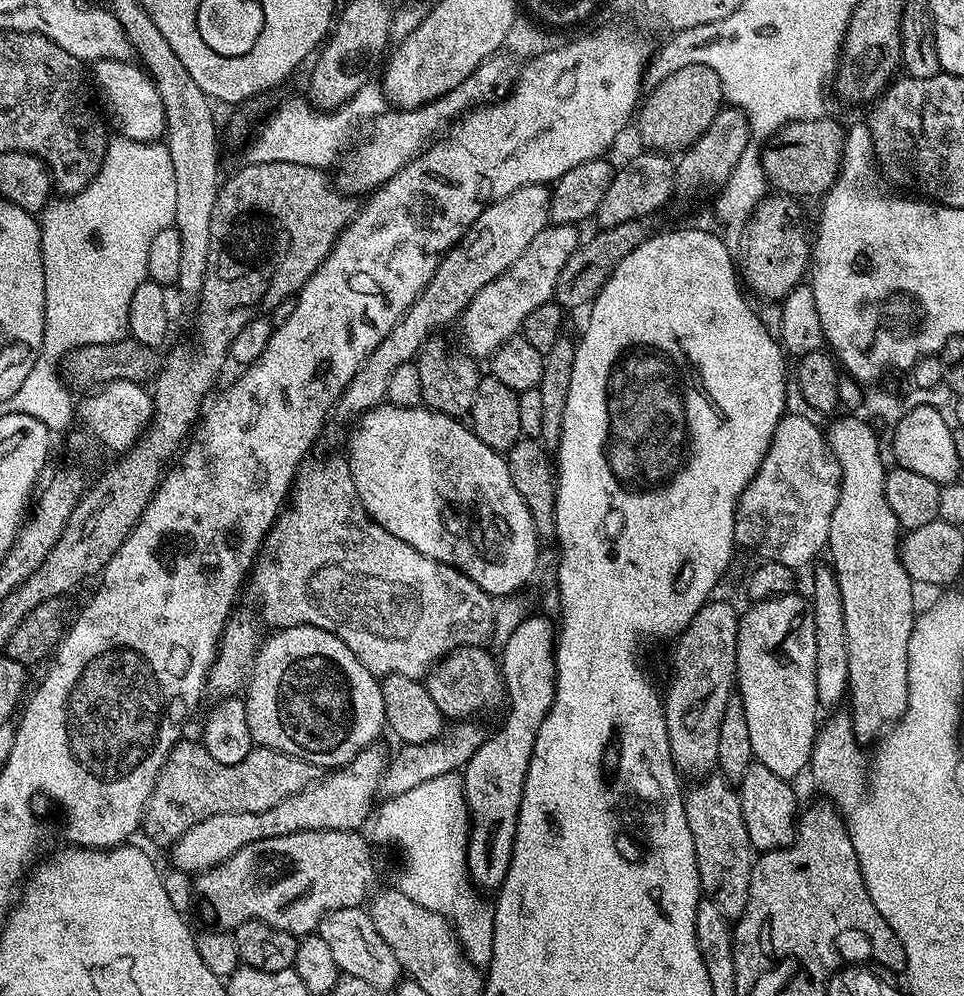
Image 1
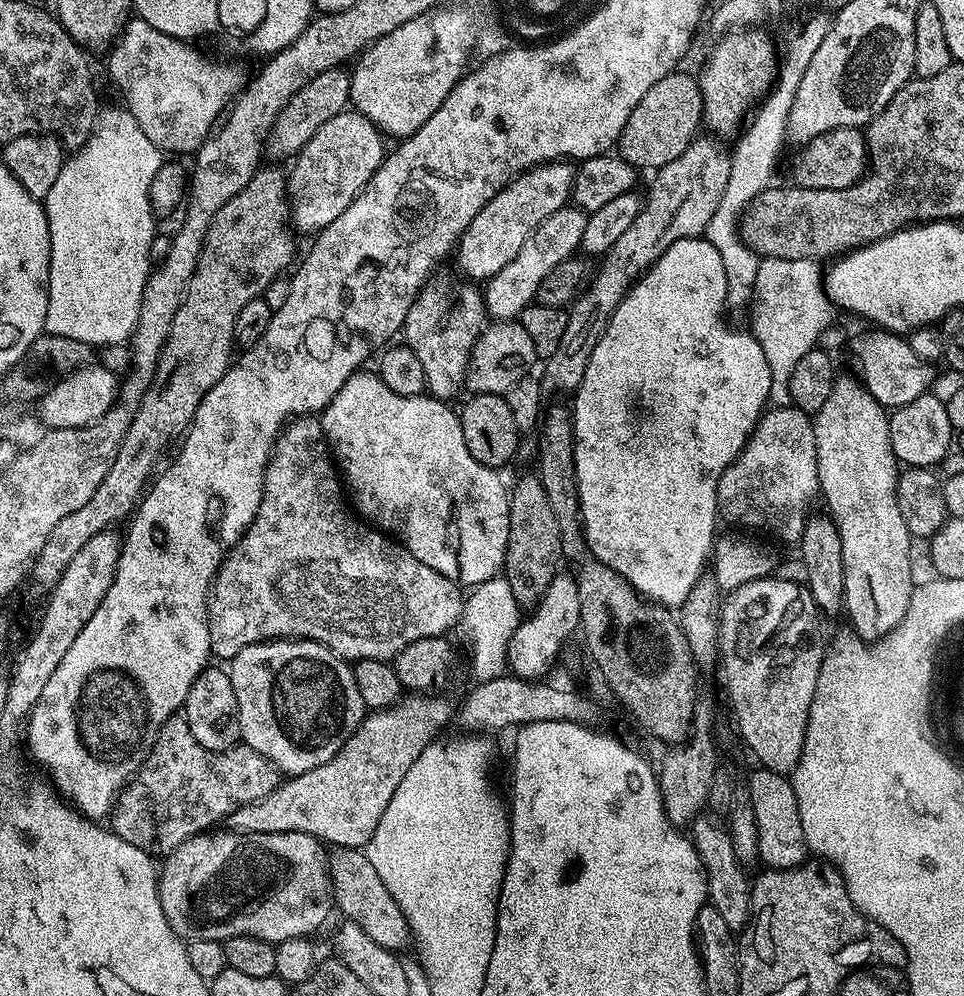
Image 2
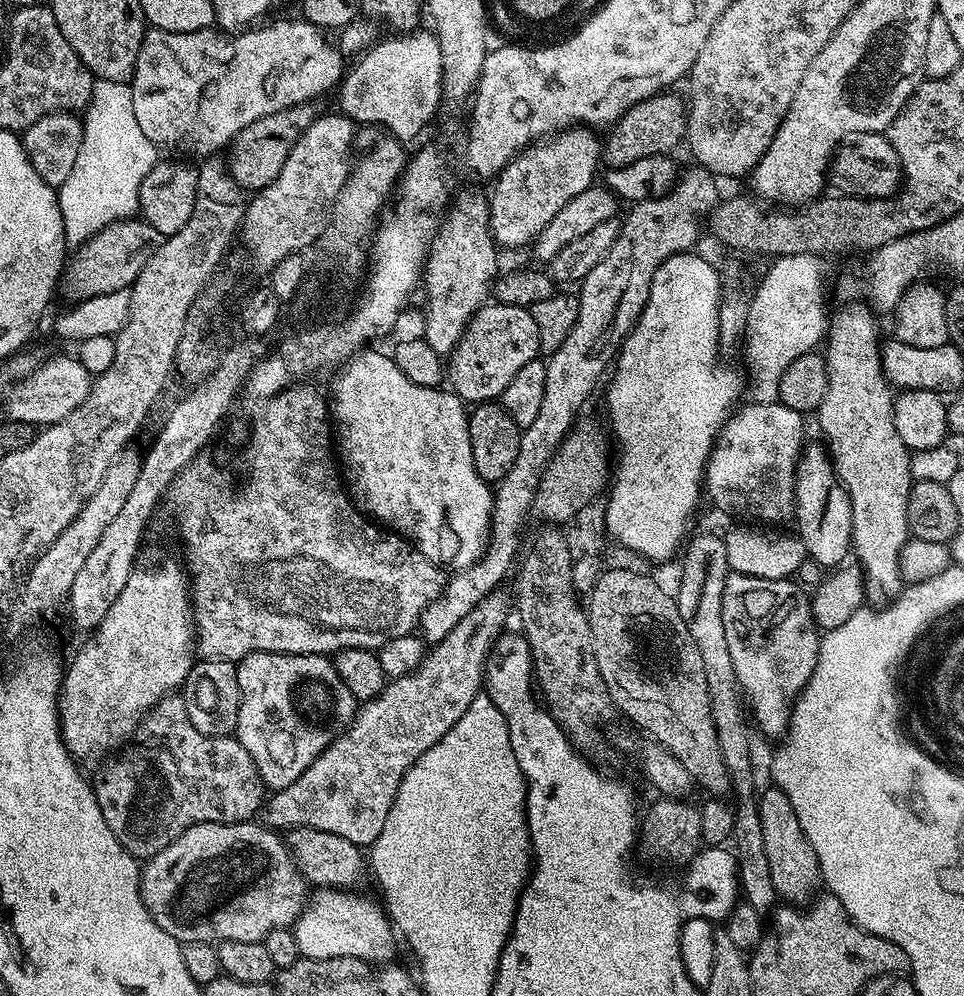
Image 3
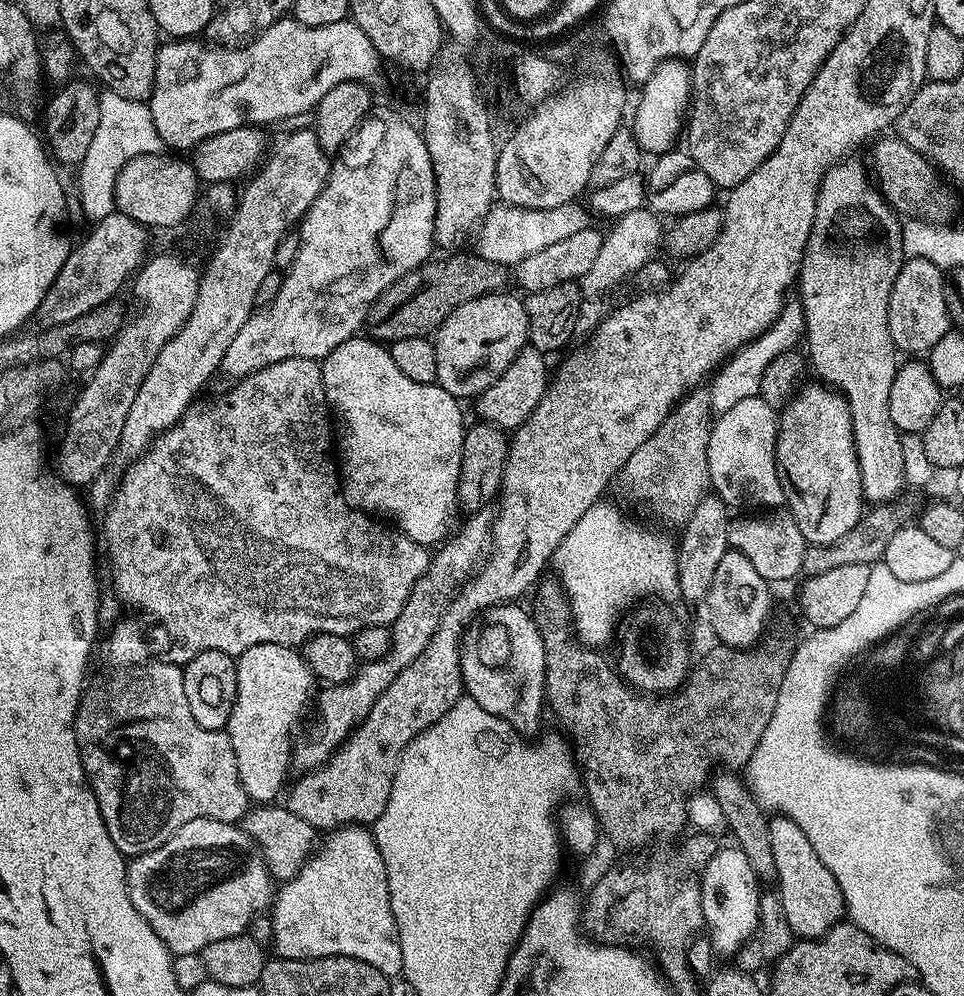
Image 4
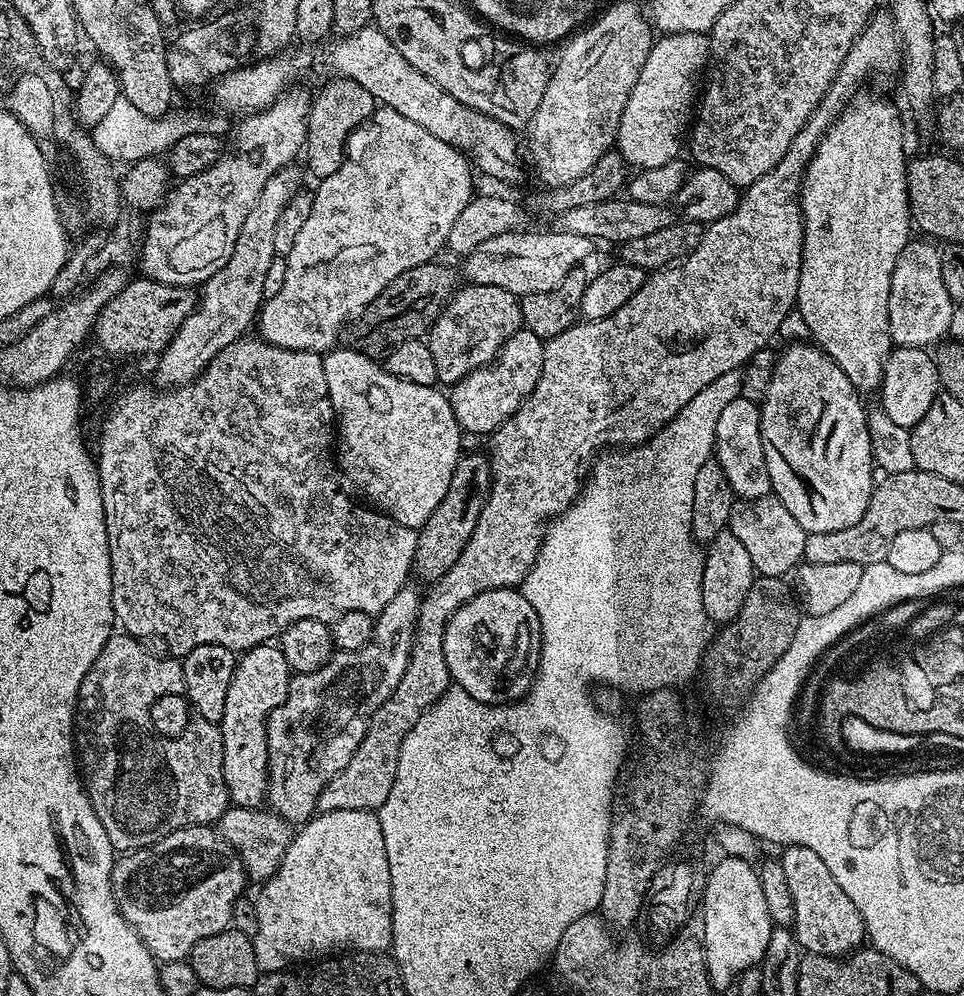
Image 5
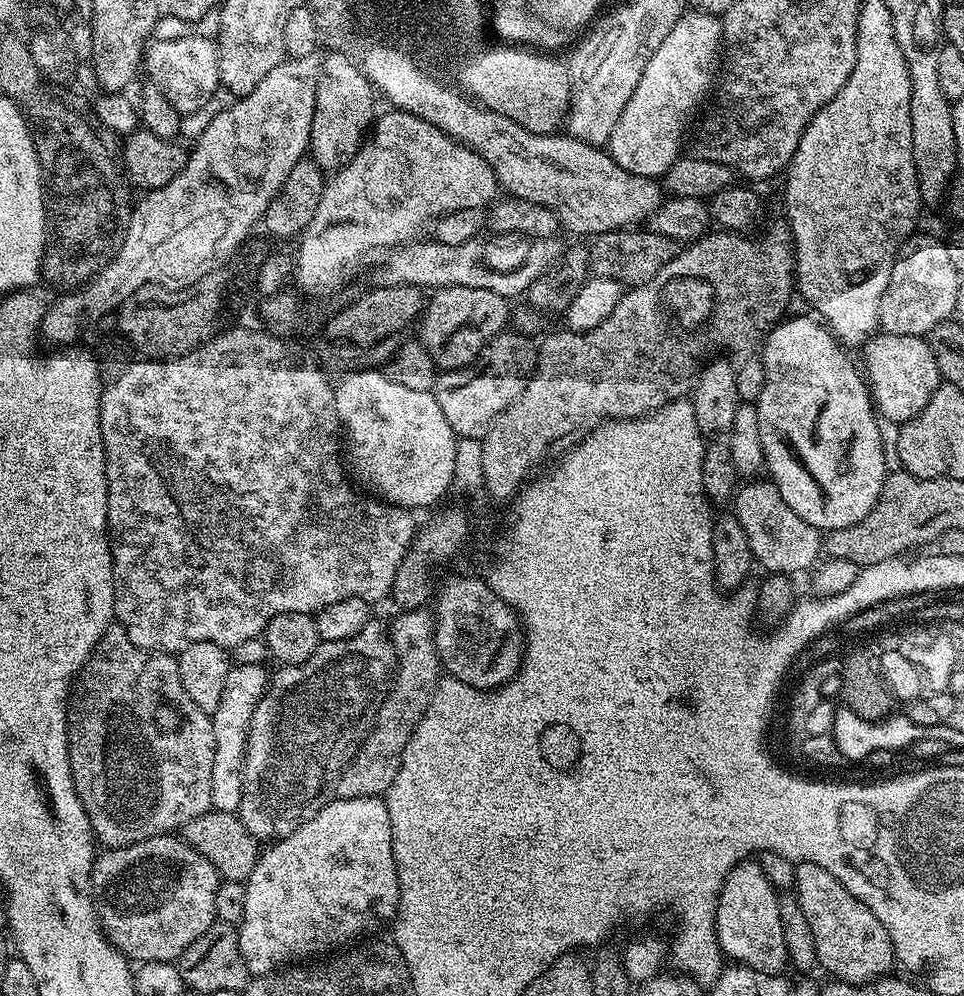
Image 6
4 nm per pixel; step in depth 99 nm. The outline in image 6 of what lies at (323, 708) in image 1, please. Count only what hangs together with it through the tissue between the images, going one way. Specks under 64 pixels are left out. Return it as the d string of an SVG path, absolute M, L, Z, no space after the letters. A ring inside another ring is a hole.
M233 663L226 674L226 687L222 689L222 699L218 710L211 716L214 726L214 774L210 774L210 798L218 812L239 813L242 802L242 766L244 747L248 741L250 718L254 718L254 706L268 689L270 672L264 664Z

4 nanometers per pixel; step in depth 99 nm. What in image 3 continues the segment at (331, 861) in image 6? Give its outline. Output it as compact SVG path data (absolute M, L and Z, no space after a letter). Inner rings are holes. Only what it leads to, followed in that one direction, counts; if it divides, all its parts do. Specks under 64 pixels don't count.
M321 888L311 893L310 901L304 905L302 914L290 929L303 959L349 956L366 960L373 966L383 966L397 959L398 936L387 912L377 901L375 904L364 896L355 896L356 894L355 891L339 888Z

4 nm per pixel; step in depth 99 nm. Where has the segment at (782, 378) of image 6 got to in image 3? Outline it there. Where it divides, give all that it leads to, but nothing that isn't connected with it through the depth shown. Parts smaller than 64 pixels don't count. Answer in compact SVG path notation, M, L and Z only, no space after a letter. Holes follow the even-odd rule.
M809 443L796 463L795 531L804 544L807 559L820 564L821 569L836 570L852 552L852 515L848 495L832 468L832 458L823 443Z

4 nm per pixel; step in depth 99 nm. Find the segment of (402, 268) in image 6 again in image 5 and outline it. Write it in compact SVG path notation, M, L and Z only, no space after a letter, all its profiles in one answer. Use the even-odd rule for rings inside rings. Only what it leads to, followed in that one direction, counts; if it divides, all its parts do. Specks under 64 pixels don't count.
M563 230L528 231L511 232L482 242L482 246L475 248L463 261L463 279L470 284L502 286L502 290L510 290L510 294L518 298L526 294L542 294L559 286L570 270L581 267L594 248L594 242L582 234Z

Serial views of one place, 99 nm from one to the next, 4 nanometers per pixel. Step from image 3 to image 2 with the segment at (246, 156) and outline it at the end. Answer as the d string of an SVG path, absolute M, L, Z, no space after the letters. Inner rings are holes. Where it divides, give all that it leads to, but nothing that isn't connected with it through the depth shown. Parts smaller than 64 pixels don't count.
M339 67L318 74L314 82L306 82L306 86L302 86L302 90L298 90L298 94L288 101L288 105L284 107L282 114L268 132L266 152L269 157L272 155L276 160L284 160L287 156L289 158L299 156L306 142L310 142L310 138L314 138L314 134L318 134L318 130L326 126L330 118L334 118L334 114L343 112L349 107L351 75L344 71L343 67Z

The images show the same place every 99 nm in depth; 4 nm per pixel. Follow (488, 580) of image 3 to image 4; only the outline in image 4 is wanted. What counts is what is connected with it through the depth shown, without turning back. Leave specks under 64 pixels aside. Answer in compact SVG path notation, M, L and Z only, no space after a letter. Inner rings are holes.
M645 206L638 210L630 210L630 214L615 217L612 229L607 229L602 250L598 250L598 258L594 258L594 263L590 265L590 270L580 281L580 291L583 296L583 303L580 306L580 319L578 321L579 331L585 334L591 333L593 329L600 324L602 317L605 315L604 304L596 300L599 296L604 296L607 292L615 290L619 284L624 284L627 280L631 281L636 273L642 270L651 260L657 259L661 251L662 241L666 235L665 225L661 217L653 212L651 208ZM492 506L473 511L467 517L469 520L461 526L460 533L456 537L453 535L445 539L431 553L428 569L422 578L418 578L402 614L390 626L392 645L387 656L361 663L351 680L325 687L325 692L319 693L314 704L314 708L317 708L316 725L308 736L308 744L297 743L292 750L292 768L298 770L297 773L305 774L325 764L370 714L374 702L378 702L390 682L394 682L394 678L398 678L398 674L402 674L402 670L406 670L406 666L410 666L410 662L417 660L422 650L426 650L430 638L434 638L434 630L438 630L440 619L448 609L449 602L472 579L478 565L485 559L492 542L492 523L496 520L496 513L497 509Z

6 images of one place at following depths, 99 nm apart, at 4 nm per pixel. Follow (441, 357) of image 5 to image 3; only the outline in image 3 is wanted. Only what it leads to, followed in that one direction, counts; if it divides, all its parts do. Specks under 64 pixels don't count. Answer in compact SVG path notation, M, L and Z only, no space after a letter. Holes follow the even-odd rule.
M485 303L470 318L462 338L456 344L456 349L446 360L446 384L461 400L469 405L483 404L484 401L495 401L503 397L506 386L514 382L518 370L526 366L526 362L537 359L541 355L538 325L534 323L528 308L519 308L516 304Z

